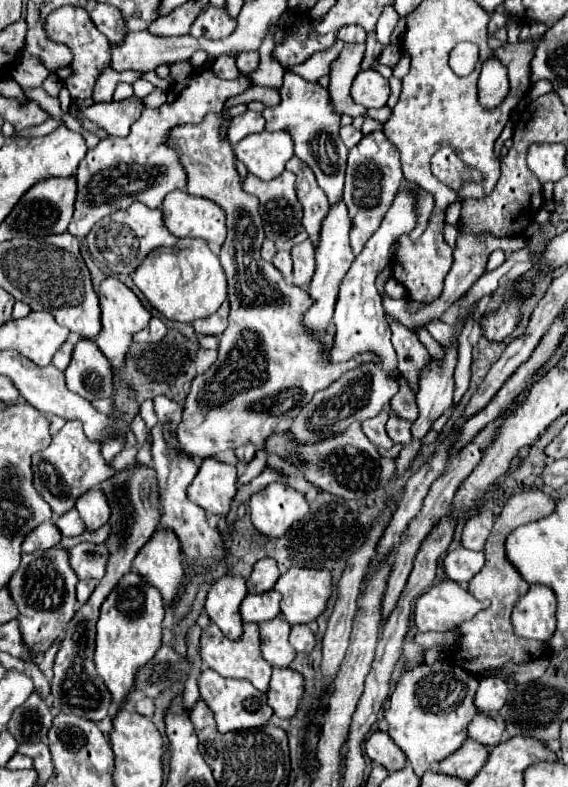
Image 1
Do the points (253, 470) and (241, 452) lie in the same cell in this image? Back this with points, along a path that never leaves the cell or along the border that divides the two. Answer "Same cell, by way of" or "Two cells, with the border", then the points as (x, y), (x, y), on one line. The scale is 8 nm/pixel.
Two cells, with the border (243, 467), (255, 458), (258, 449)

